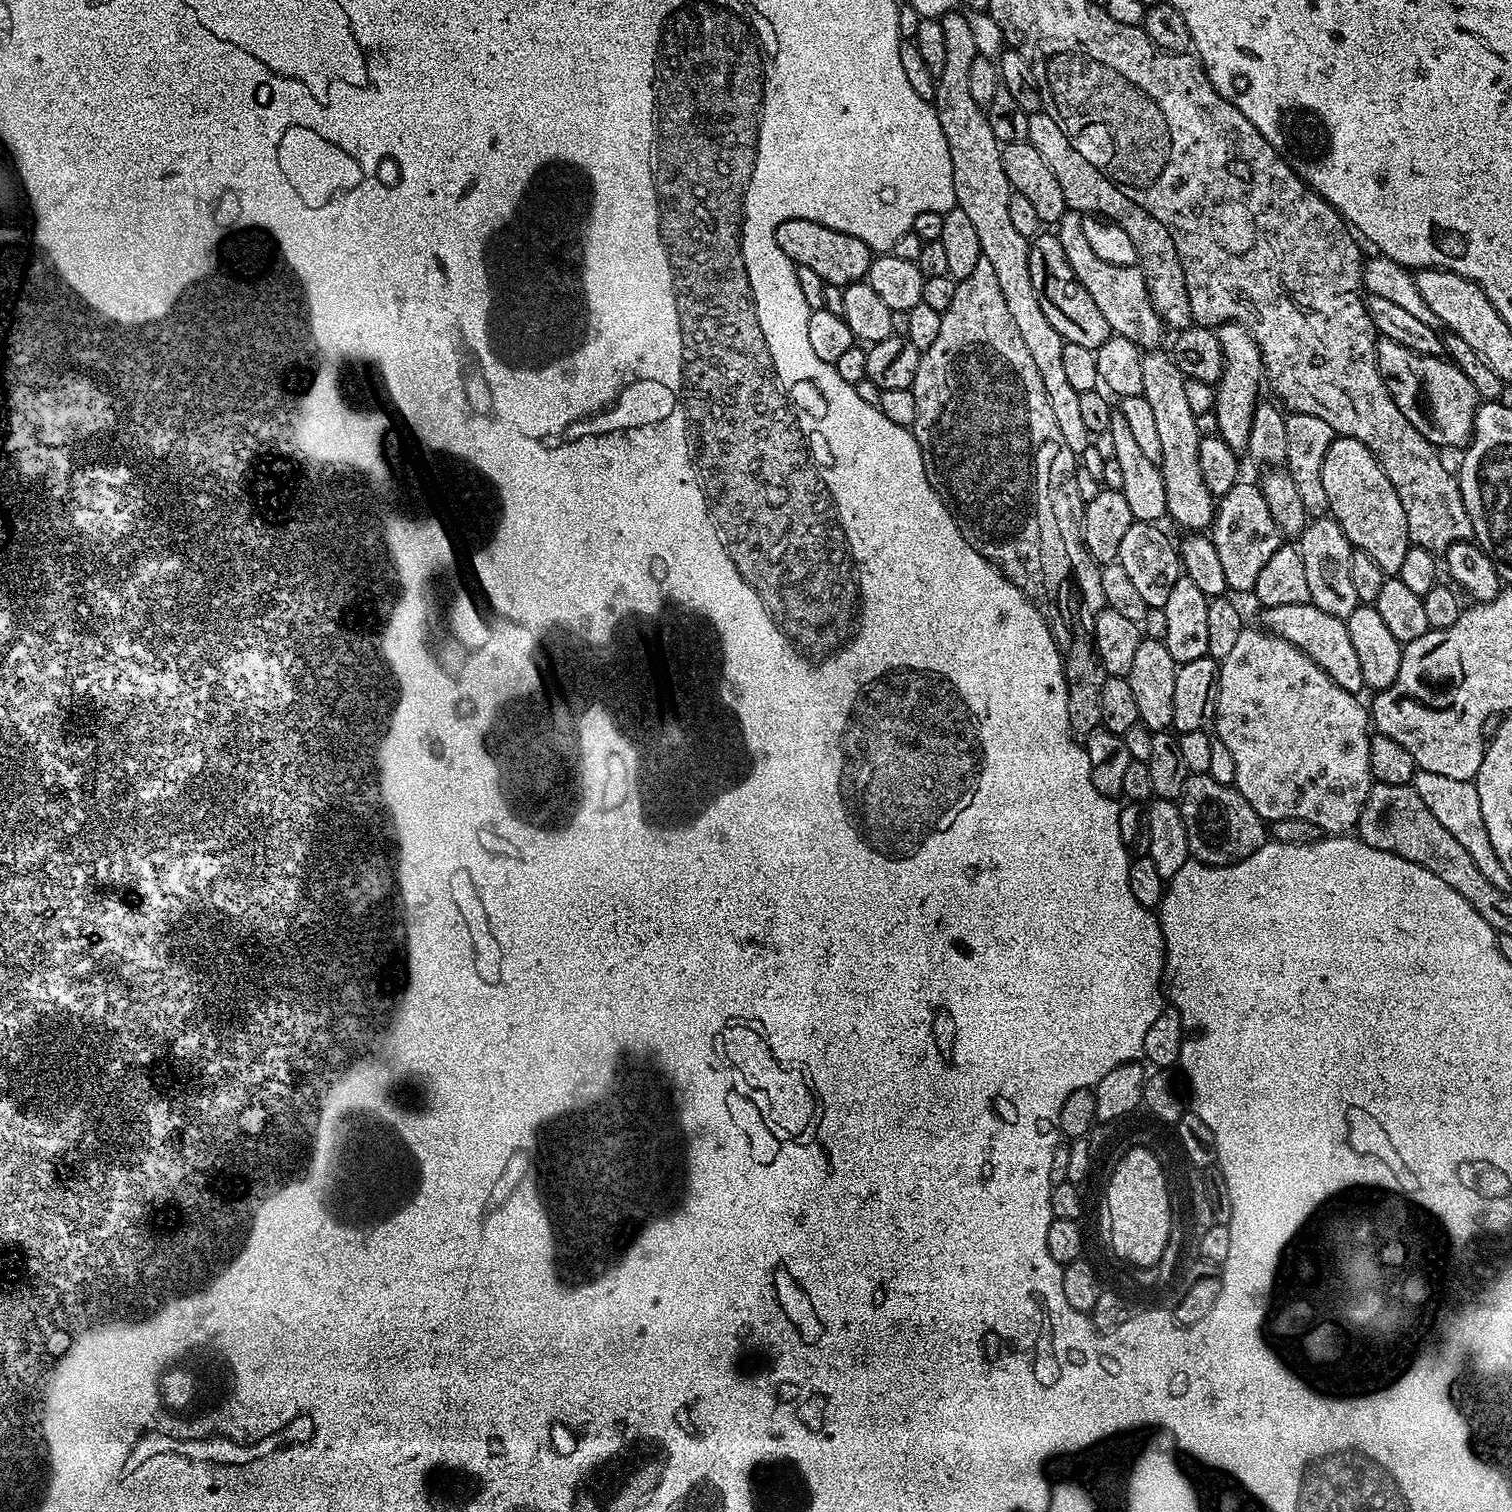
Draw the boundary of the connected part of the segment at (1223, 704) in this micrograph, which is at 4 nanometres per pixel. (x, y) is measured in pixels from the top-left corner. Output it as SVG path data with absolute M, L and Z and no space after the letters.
M1245 626L1242 634L1238 634L1238 642L1226 654L1226 658L1219 661L1220 677L1216 687L1216 719L1214 721L1215 735L1224 743L1226 750L1230 750L1234 757L1234 774L1236 783L1234 787L1250 802L1250 806L1260 816L1261 820L1271 822L1282 818L1302 818L1305 822L1314 822L1314 826L1320 828L1324 834L1348 834L1359 825L1362 806L1370 794L1374 779L1370 768L1370 712L1367 707L1360 705L1361 697L1355 692L1342 690L1338 682L1334 682L1298 646L1286 642L1286 638L1276 636L1273 632L1263 627Z

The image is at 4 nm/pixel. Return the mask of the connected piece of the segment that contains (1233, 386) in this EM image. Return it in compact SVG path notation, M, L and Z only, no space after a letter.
M1235 322L1219 325L1215 329L1224 355L1224 369L1220 381L1214 385L1216 389L1216 407L1218 435L1237 454L1243 453L1250 442L1250 422L1256 409L1262 388L1264 363L1260 357L1260 348L1249 334L1248 328Z

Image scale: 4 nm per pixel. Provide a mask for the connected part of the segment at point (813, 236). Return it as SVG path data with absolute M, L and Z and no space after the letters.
M790 218L779 224L776 241L786 258L790 258L795 265L801 264L814 270L814 274L818 274L818 278L822 278L825 284L847 286L861 283L867 277L874 259L872 249L866 246L866 242L862 242L862 238L830 230L830 226L822 226L806 218Z

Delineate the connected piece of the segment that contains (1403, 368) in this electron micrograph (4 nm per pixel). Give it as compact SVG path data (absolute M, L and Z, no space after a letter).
M1387 338L1376 341L1376 361L1384 384L1390 390L1398 410L1436 445L1437 449L1463 449L1472 438L1476 410L1482 403L1478 390L1466 374L1448 358L1424 356L1414 350L1406 350L1398 342Z

